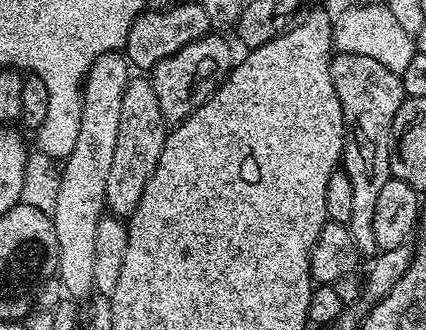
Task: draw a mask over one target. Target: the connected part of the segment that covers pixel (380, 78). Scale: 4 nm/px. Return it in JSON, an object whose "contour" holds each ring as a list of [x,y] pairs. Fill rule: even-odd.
{"contour":[[[338,53],[330,60],[332,81],[336,85],[336,97],[340,97],[340,109],[346,122],[346,150],[344,152],[344,170],[352,181],[352,217],[348,224],[352,233],[354,246],[359,256],[373,257],[378,254],[376,237],[372,233],[372,217],[376,214],[376,197],[380,197],[380,189],[392,178],[390,174],[390,138],[392,137],[392,121],[396,117],[396,109],[408,98],[402,88],[402,76],[392,69],[384,69],[380,61],[372,61],[372,57],[360,57],[360,53]]]}

